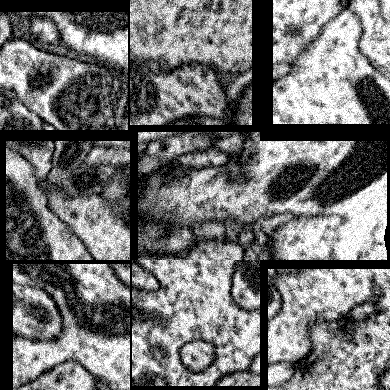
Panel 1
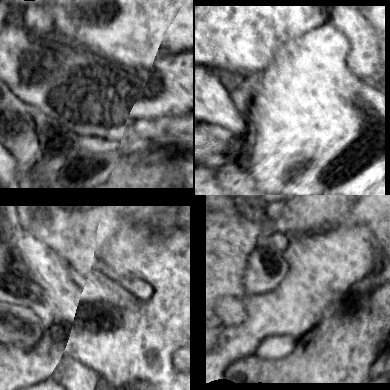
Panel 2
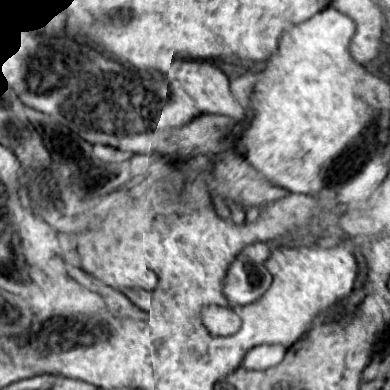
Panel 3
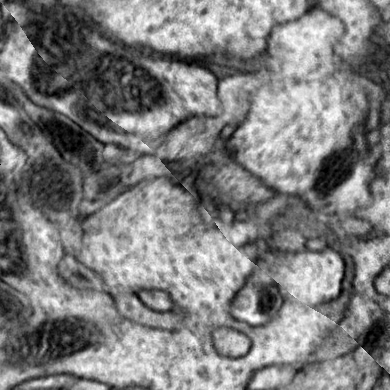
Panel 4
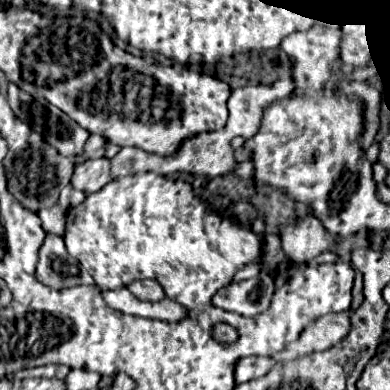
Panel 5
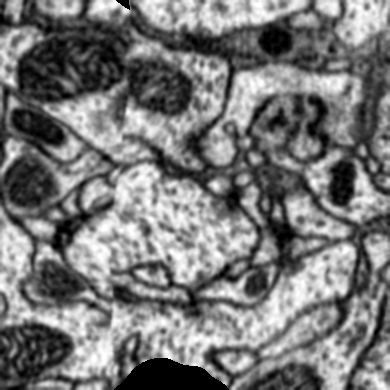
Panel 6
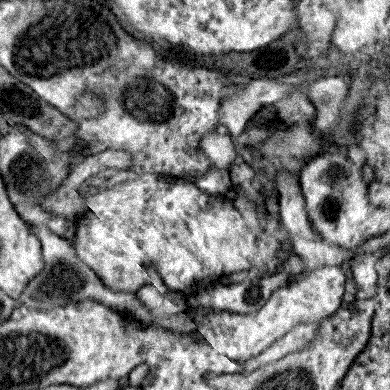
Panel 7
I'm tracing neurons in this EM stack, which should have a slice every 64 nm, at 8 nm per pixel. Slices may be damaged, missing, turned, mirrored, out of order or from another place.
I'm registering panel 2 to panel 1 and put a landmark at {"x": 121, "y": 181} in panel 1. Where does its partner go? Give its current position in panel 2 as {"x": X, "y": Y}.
{"x": 103, "y": 173}

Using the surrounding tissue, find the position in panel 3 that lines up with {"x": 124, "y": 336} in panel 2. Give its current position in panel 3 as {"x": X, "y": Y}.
{"x": 125, "y": 347}

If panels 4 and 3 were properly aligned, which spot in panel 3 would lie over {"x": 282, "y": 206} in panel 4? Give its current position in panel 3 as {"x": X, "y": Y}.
{"x": 294, "y": 205}

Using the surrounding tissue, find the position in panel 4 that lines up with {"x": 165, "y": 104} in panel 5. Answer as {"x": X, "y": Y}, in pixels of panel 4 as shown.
{"x": 154, "y": 94}

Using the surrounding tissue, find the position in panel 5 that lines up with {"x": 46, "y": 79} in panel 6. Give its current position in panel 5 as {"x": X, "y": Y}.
{"x": 45, "y": 63}

